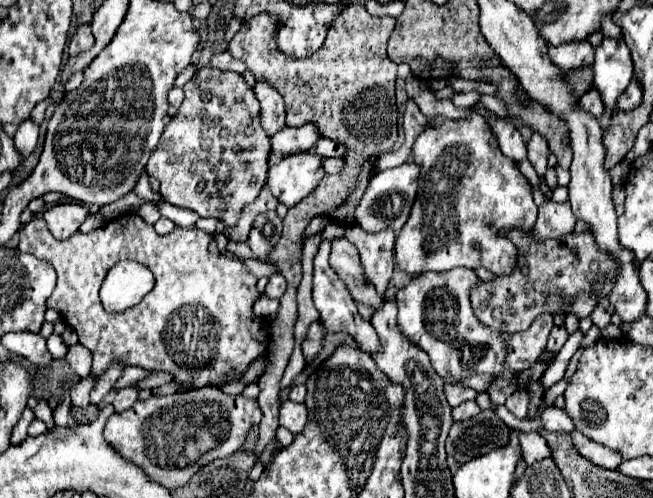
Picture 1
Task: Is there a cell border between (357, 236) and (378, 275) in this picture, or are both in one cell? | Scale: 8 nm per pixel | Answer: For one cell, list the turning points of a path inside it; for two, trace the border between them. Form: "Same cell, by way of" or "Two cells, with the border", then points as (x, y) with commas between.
Same cell, by way of (376, 275)

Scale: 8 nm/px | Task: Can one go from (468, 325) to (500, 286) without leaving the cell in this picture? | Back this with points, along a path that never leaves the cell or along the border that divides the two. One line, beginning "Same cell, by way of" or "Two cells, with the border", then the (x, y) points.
Two cells, with the border (479, 281), (476, 287), (471, 287), (470, 292), (471, 305), (476, 318), (484, 326), (492, 330), (497, 330), (504, 334), (513, 334)

